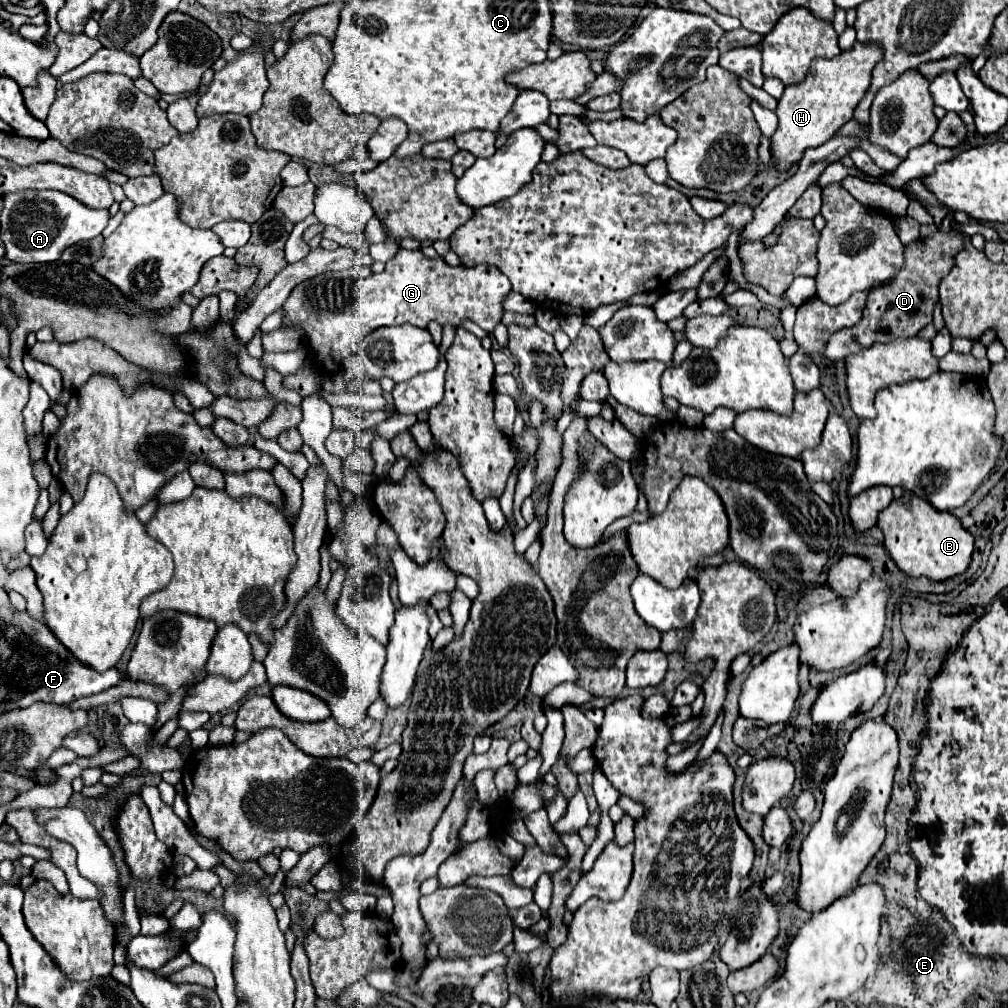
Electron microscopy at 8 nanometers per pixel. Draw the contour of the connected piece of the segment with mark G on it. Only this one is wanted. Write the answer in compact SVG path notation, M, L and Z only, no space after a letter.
M400 247L382 273L366 279L354 279L350 271L318 275L300 283L282 309L286 313L284 325L304 327L320 369L336 373L342 359L358 351L346 347L354 347L356 341L360 345L364 335L378 327L412 323L424 329L432 319L440 325L452 323L460 327L462 319L472 319L492 333L504 315L504 299L510 291L508 277L494 265L452 267L442 257L430 259L420 249L410 251Z

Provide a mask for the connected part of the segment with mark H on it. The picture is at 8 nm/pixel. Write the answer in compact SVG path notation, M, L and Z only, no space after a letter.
M854 43L852 49L842 51L832 59L816 59L808 69L802 83L784 89L778 101L778 129L772 137L770 153L776 159L776 167L786 171L790 165L802 159L802 153L810 147L818 147L832 139L838 129L852 119L856 103L868 91L868 79L872 79L872 67L880 63L880 47L864 47L864 43Z

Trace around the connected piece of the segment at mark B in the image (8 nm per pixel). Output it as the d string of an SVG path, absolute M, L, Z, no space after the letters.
M908 493L908 505L888 505L878 519L878 529L884 533L884 547L894 563L910 577L926 575L934 581L942 581L964 573L970 565L974 551L974 537L960 525L960 521L948 511L936 511L926 499Z

